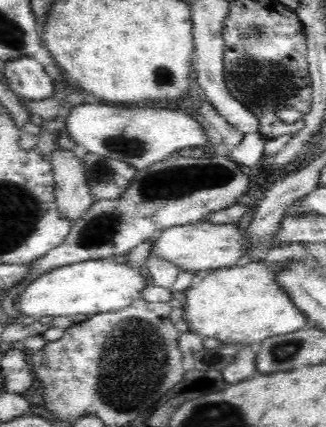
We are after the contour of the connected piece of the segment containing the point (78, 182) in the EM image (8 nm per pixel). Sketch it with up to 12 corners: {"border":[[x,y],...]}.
{"border":[[79,150],[49,155],[55,202],[75,222],[92,205]]}

